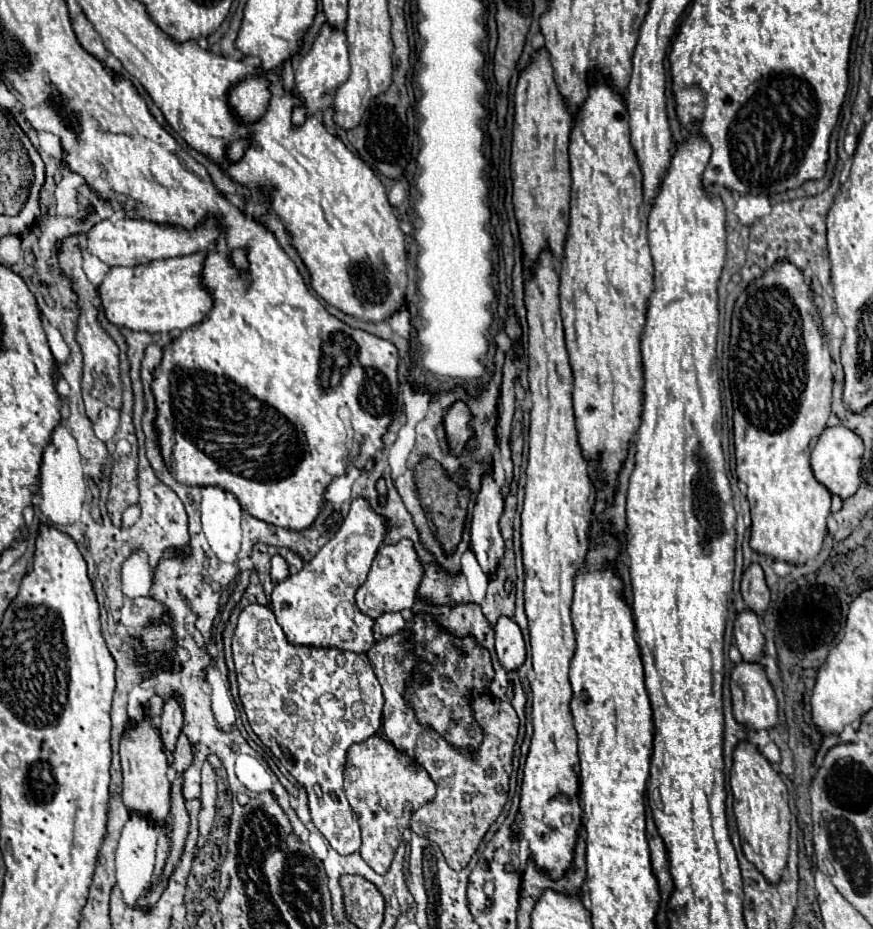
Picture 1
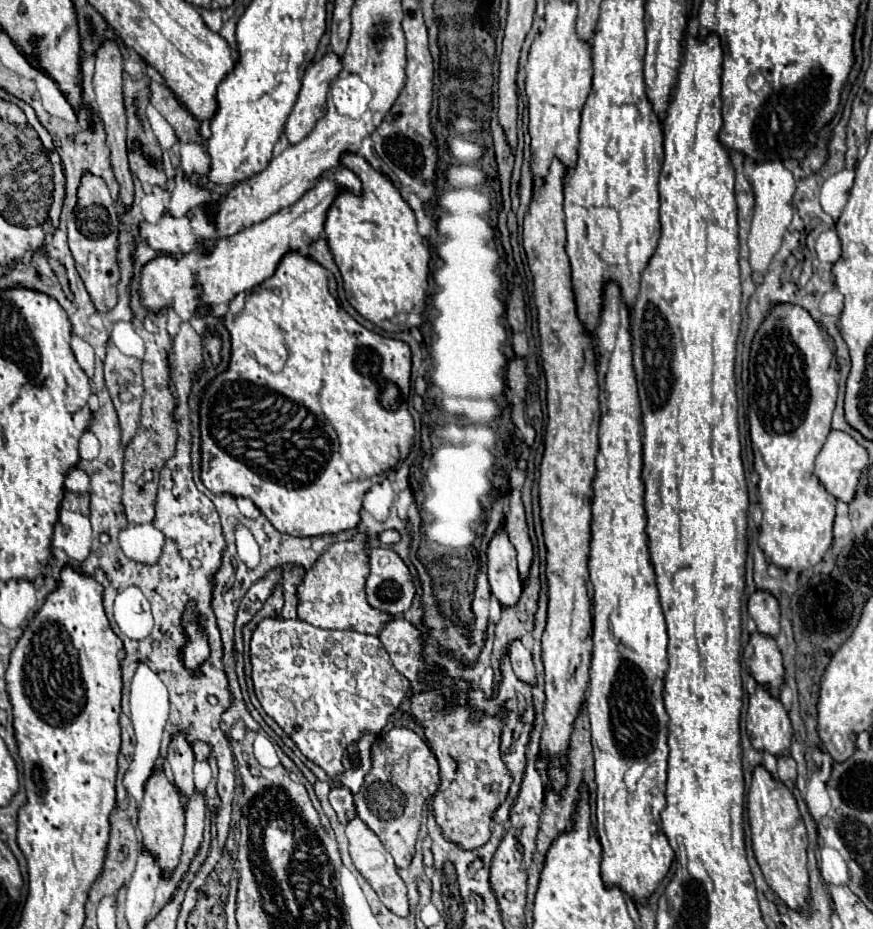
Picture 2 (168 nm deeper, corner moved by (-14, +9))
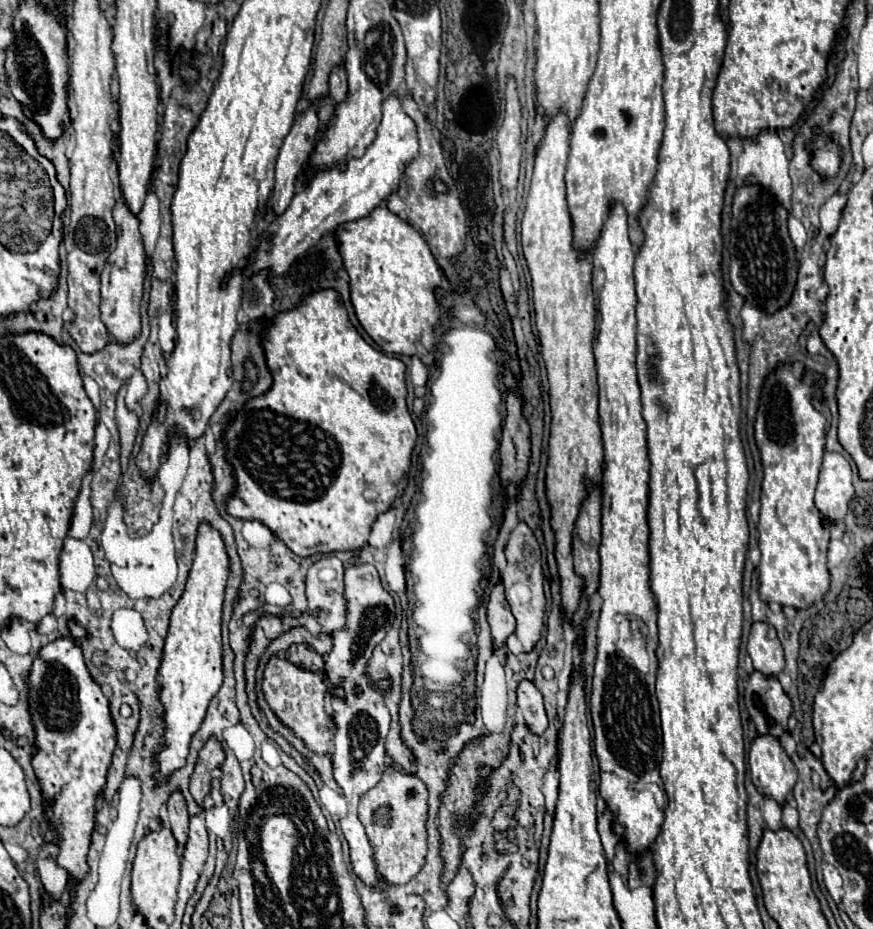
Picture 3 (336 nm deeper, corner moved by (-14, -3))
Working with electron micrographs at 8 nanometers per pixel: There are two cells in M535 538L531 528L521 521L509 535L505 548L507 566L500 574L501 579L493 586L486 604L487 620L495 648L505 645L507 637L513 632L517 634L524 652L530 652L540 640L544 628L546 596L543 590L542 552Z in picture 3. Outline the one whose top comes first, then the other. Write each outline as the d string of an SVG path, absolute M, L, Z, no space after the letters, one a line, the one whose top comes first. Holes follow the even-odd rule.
M520 521L509 535L505 548L507 566L500 574L507 602L509 602L516 620L516 630L514 632L523 645L524 652L530 652L535 647L535 643L540 640L544 628L543 617L546 611L546 596L543 590L544 575L541 568L542 552L535 538L531 528L525 522Z
M502 579L493 586L487 599L486 609L494 647L501 647L505 645L507 637L516 630L515 616L507 602Z

